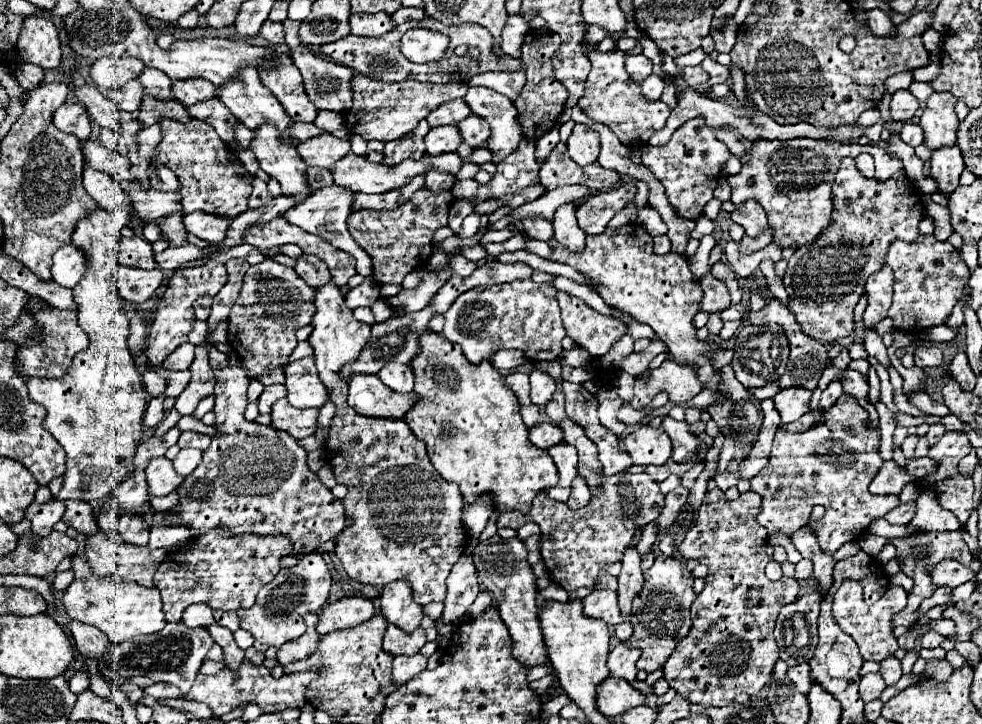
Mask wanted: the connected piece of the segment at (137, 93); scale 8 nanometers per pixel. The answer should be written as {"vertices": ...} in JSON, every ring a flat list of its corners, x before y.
{"vertices":[[133,79,125,87,109,91,109,99,113,103,117,103,123,111,135,113,135,111,139,111,139,105,141,105,141,99,143,99,143,85,137,79]]}

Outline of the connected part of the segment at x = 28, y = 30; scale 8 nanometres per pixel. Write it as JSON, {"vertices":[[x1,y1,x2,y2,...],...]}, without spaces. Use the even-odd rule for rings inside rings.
{"vertices":[[39,15,25,17,17,49,25,63,33,63,43,69,57,69,61,63,61,43,57,29,49,19]]}

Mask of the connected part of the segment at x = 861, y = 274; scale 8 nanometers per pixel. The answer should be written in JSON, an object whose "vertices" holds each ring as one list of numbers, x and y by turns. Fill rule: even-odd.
{"vertices":[[847,157,835,173,833,181,833,221,831,225,815,239,811,245,801,245,789,259,787,271,783,275,783,285,789,295,787,309,797,317,801,331,815,341,835,343,837,339,847,337,855,331,853,309,861,295,865,293,865,281,871,273,879,271,885,263,885,255,889,245,897,240,912,243,919,237,919,221,925,217,925,207,921,201,921,193,913,191,911,181,885,181,879,183,875,179,865,179,857,167,855,159]]}

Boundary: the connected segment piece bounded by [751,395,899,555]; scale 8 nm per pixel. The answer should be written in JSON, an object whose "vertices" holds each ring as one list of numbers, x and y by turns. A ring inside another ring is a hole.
{"vertices":[[841,395,837,405,833,405,823,415,825,415,825,421,805,433,777,431,771,457,769,457,767,465,761,469,761,473,751,479,751,491,759,493,763,499,757,521,761,527,767,529,769,535,783,533,783,535,791,537,795,531,807,527,817,535,821,549,825,553,833,555,841,545,845,545,849,541,857,541,865,533,865,529,869,527,871,521,881,519,887,511,895,509,899,505,899,497,871,495,867,489,883,465,883,461,879,457,879,431,869,429,867,411,853,397],[813,505,825,507,825,515,819,521,811,521]]}

